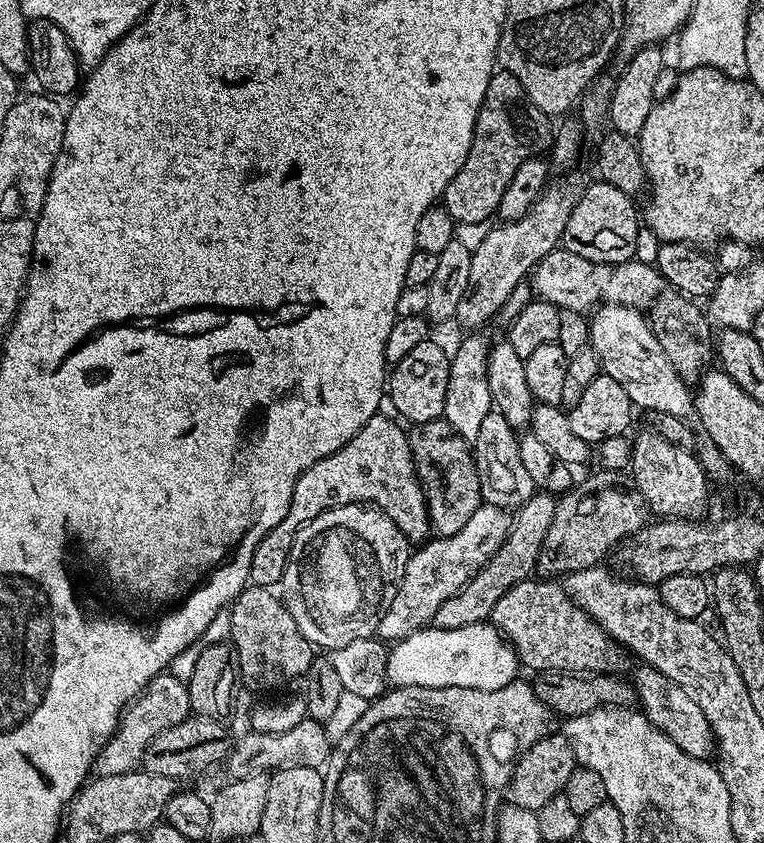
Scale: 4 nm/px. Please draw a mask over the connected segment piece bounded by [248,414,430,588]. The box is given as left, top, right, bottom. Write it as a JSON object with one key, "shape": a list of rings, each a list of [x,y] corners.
{"shape":[[[384,415],[370,418],[370,422],[366,422],[366,426],[362,426],[362,430],[358,430],[342,450],[314,462],[314,466],[300,475],[286,518],[267,532],[258,546],[254,546],[254,559],[250,562],[248,575],[252,584],[263,588],[279,585],[284,579],[286,562],[298,530],[331,508],[347,504],[371,505],[386,513],[408,541],[429,539],[428,502],[424,498],[422,482],[416,476],[416,467],[412,465],[408,432],[400,429],[391,415]]]}

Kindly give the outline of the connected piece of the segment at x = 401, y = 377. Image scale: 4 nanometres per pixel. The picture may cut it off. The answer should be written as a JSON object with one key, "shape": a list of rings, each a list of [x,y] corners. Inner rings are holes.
{"shape":[[[435,338],[418,342],[402,362],[391,365],[386,380],[386,396],[396,407],[397,417],[405,416],[409,425],[441,419],[446,406],[446,386],[450,379],[450,352]],[[400,415],[400,416],[399,416]]]}

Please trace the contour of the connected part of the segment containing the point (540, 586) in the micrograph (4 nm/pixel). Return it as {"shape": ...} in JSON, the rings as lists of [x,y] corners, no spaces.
{"shape":[[[529,578],[510,586],[510,590],[498,598],[498,606],[494,606],[490,617],[491,623],[504,633],[504,639],[516,651],[516,659],[521,665],[525,669],[533,668],[536,674],[620,674],[629,660],[621,645],[609,636],[597,620],[592,619],[591,614],[579,608],[561,585],[560,588],[556,585],[559,583],[548,578],[536,579]]]}

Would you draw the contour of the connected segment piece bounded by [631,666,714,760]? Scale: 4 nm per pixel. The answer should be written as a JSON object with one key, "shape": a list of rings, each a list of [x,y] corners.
{"shape":[[[640,666],[640,669],[633,674],[632,680],[639,711],[643,712],[644,717],[655,728],[668,735],[670,742],[674,742],[678,750],[699,760],[708,760],[713,755],[714,737],[710,722],[706,722],[706,714],[702,714],[702,706],[698,706],[698,702],[690,698],[686,689],[651,666]]]}

